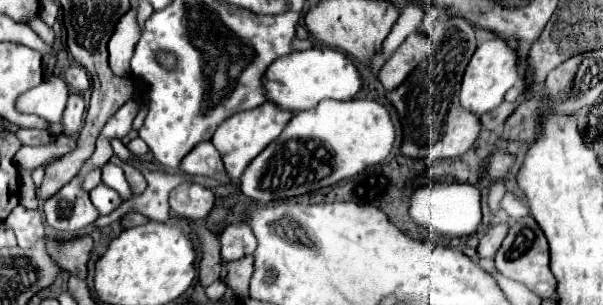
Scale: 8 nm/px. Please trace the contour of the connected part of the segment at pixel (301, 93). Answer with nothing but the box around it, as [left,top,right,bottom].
[264,45,360,113]

